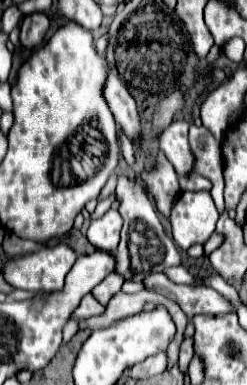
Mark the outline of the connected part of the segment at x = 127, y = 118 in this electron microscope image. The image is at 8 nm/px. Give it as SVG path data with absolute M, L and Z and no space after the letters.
M110 67L108 79L104 83L104 99L110 107L116 123L126 129L128 137L130 139L140 137L140 115L138 115L136 103L130 97L126 85L122 83L122 79L118 77L118 71L114 67Z

